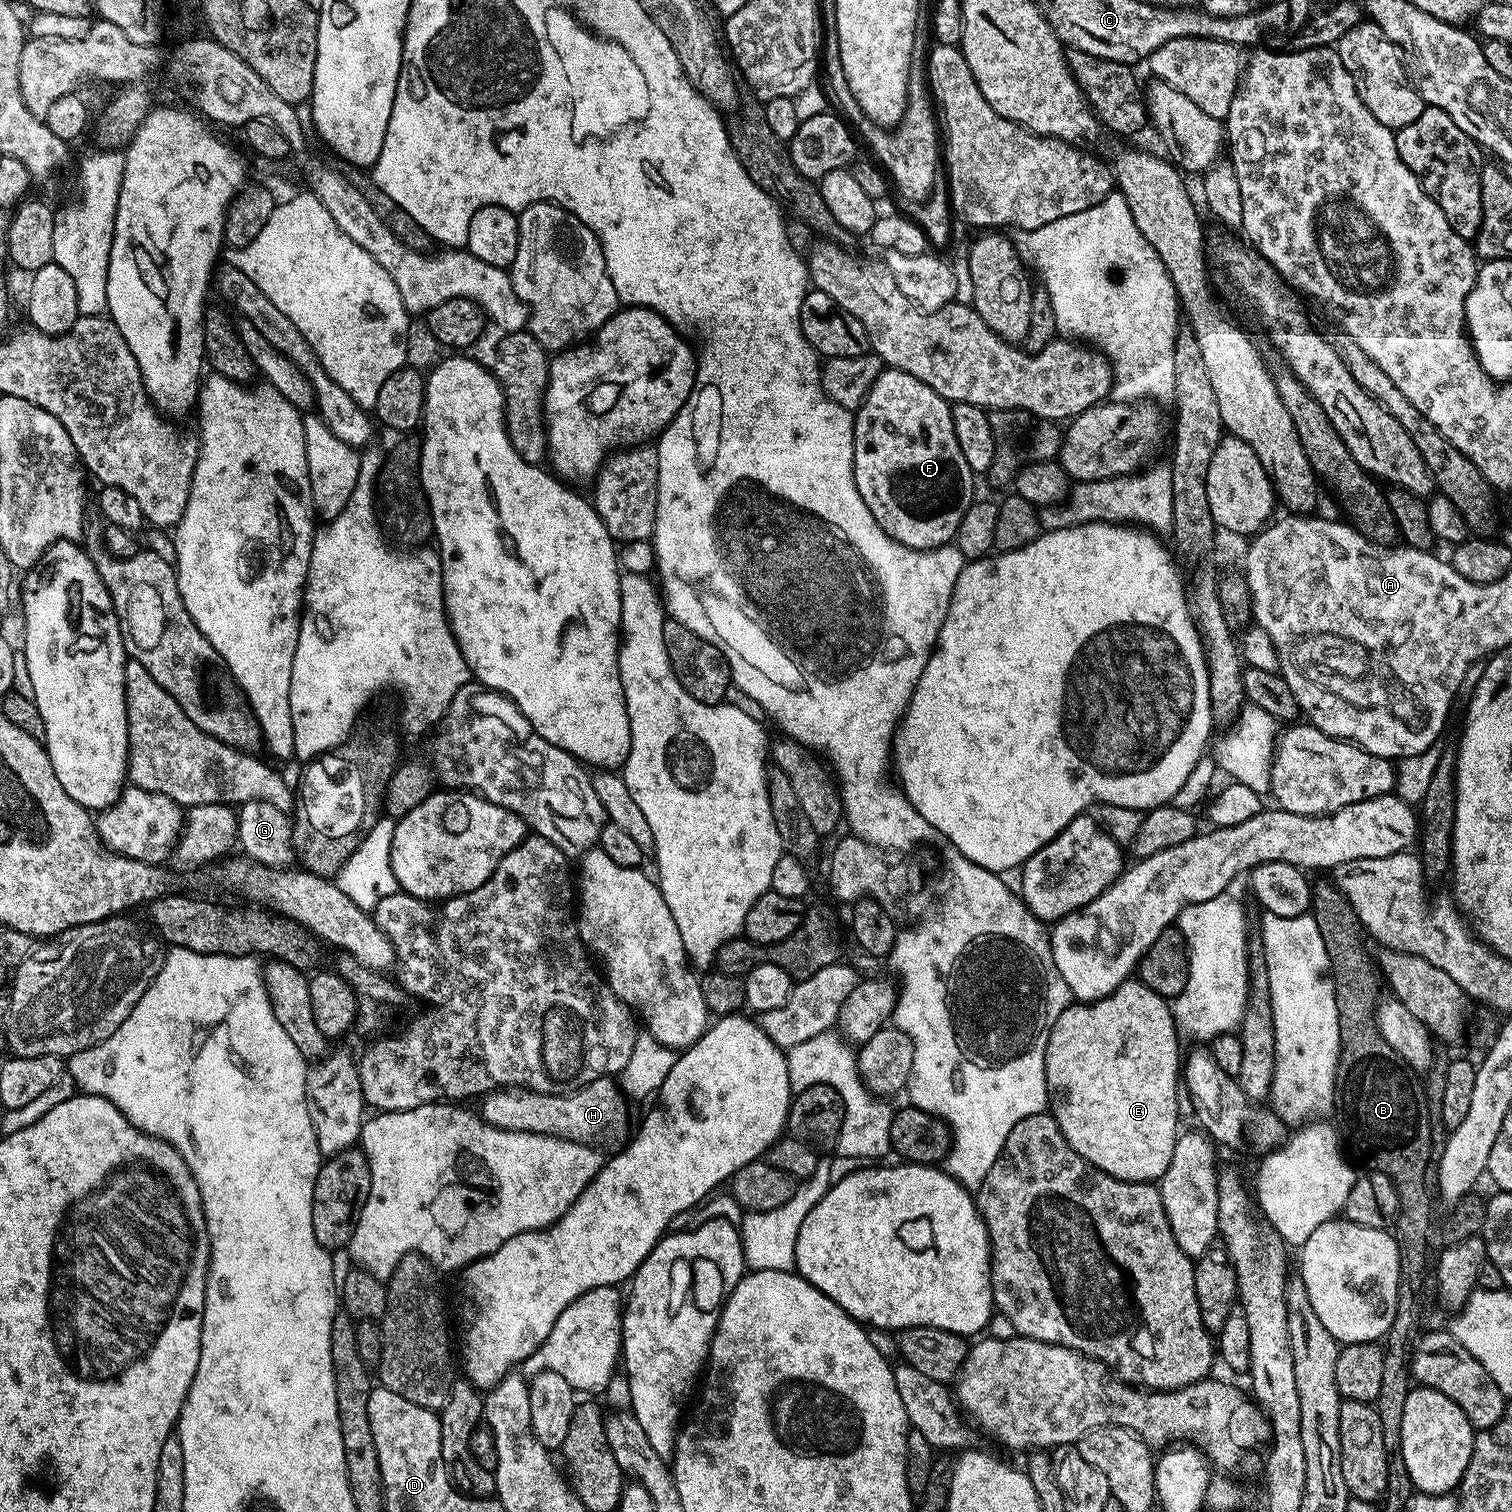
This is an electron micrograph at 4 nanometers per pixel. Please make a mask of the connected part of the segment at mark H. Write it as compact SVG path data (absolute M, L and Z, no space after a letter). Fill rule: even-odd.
M600 1076L594 1082L590 1082L585 1088L573 1088L570 1092L559 1092L558 1094L542 1094L541 1092L532 1092L529 1088L505 1088L503 1090L493 1090L479 1101L478 1115L480 1119L484 1120L490 1126L501 1128L507 1132L533 1132L534 1134L542 1134L543 1136L557 1136L563 1140L573 1140L579 1144L592 1144L593 1142L600 1142L596 1140L616 1140L628 1128L628 1104L625 1093L622 1091L619 1083L615 1084L615 1079L612 1076Z

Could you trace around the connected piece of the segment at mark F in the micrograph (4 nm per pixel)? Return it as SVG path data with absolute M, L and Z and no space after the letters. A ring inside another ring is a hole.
M897 368L881 372L860 407L854 412L854 482L862 502L870 506L870 514L902 546L929 552L932 548L951 545L956 539L958 522L971 506L974 474L962 458L958 438L954 438L954 422L949 401L930 390L926 382L918 382Z

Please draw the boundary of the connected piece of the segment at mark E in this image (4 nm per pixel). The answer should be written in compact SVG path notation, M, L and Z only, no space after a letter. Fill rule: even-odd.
M1129 978L1123 984L1117 986L1106 998L1091 1002L1073 1002L1069 1004L1062 1014L1058 1014L1058 1022L1048 1031L1048 1045L1046 1046L1046 1090L1048 1091L1048 1108L1050 1114L1058 1122L1066 1142L1086 1162L1090 1162L1098 1170L1110 1174L1119 1180L1129 1180L1130 1182L1159 1181L1160 1177L1166 1174L1166 1166L1170 1166L1170 1158L1174 1158L1174 1146L1180 1124L1180 1100L1176 1097L1176 1088L1182 1084L1182 1048L1180 1052L1180 1040L1176 1027L1176 1017L1172 1014L1172 1004L1167 999L1143 984L1138 978Z

